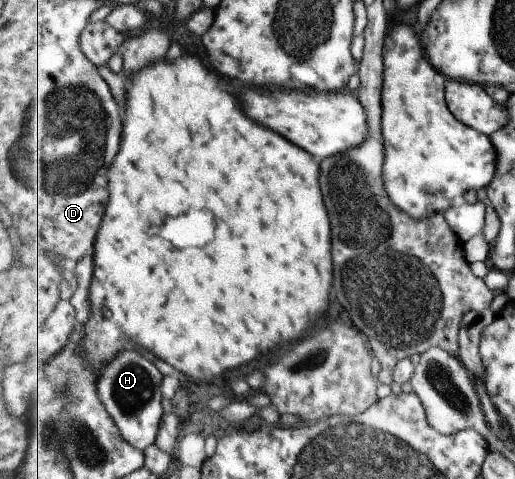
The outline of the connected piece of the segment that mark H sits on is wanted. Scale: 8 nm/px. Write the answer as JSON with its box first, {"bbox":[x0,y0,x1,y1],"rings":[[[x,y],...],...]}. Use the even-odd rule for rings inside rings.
{"bbox":[97,350,165,450],"rings":[[[129,350],[115,356],[115,360],[107,364],[99,379],[97,390],[103,406],[113,416],[115,424],[118,424],[121,436],[139,450],[147,450],[158,440],[162,419],[165,416],[165,408],[161,404],[164,378],[154,359],[145,358],[138,350]]]}

